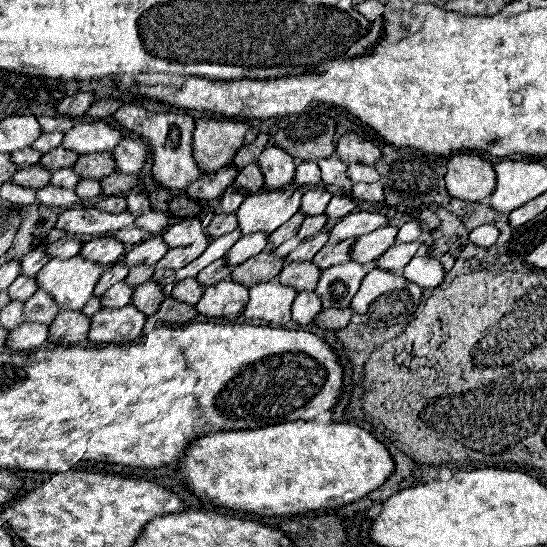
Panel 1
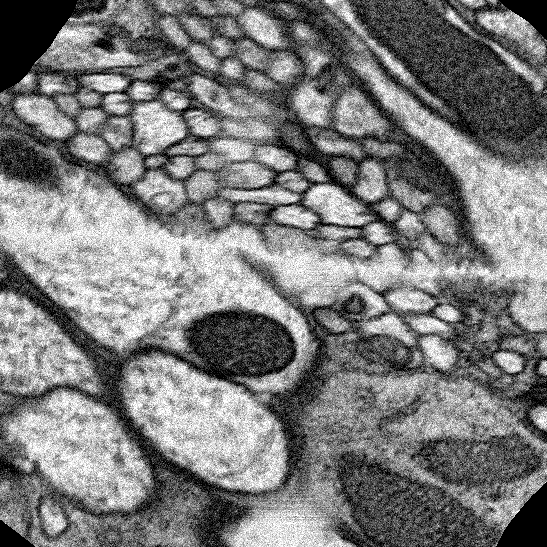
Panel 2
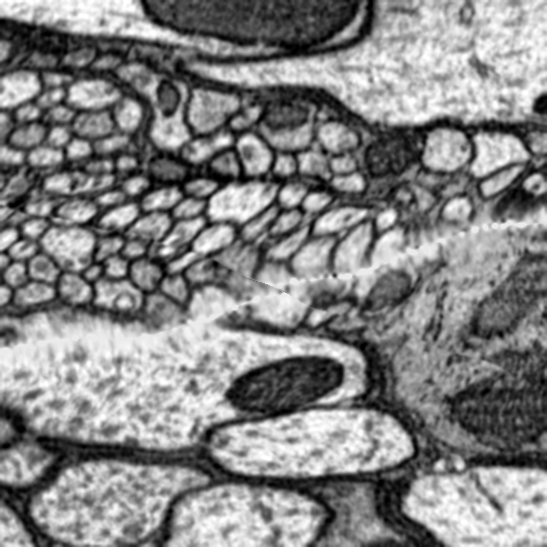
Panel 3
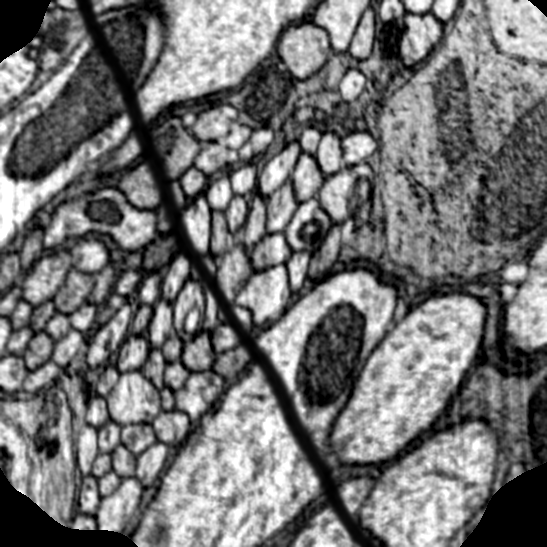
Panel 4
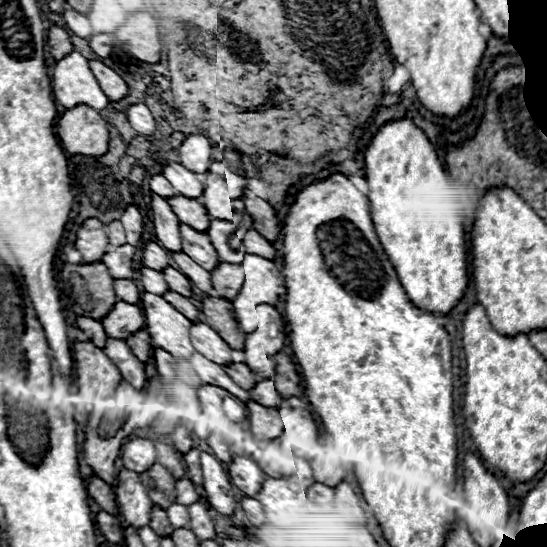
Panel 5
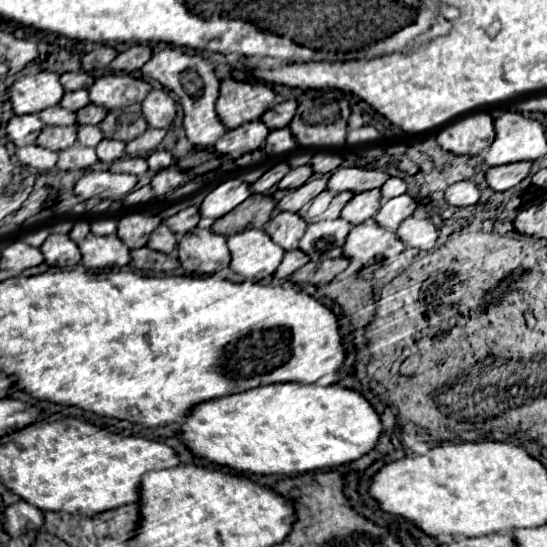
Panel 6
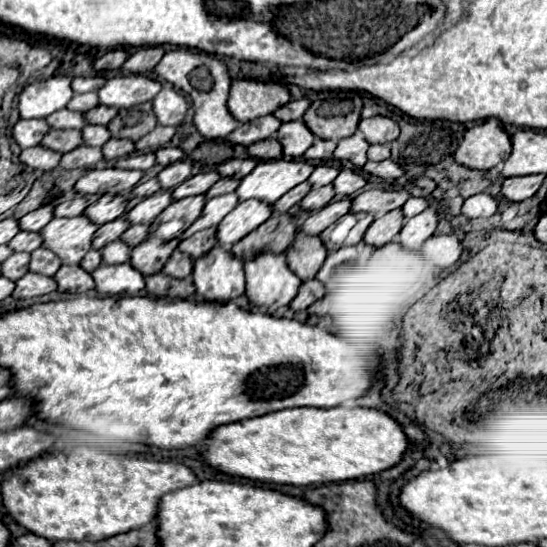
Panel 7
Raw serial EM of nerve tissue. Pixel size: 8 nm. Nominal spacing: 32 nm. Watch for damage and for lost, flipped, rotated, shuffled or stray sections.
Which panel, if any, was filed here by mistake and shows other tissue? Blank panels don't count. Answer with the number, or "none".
none

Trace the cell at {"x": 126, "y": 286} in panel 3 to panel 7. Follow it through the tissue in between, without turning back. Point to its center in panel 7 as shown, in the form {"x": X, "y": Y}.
{"x": 111, "y": 279}

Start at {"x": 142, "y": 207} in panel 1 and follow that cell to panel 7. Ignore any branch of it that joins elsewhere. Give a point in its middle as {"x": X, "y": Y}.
{"x": 167, "y": 156}

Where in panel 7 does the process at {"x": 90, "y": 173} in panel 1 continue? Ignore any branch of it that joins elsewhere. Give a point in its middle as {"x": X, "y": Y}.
{"x": 135, "y": 122}

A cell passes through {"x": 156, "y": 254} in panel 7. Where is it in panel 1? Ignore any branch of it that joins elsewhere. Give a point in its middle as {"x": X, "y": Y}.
{"x": 149, "y": 296}

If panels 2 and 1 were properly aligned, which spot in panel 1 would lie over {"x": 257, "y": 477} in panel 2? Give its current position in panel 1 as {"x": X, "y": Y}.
{"x": 372, "y": 474}

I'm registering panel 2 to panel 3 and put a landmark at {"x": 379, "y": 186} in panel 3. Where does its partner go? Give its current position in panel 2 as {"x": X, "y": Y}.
{"x": 465, "y": 286}

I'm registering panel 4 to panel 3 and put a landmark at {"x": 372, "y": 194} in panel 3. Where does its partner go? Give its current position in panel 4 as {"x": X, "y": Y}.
{"x": 282, "y": 136}

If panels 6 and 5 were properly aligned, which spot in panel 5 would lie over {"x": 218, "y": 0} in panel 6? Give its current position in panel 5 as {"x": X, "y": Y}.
{"x": 24, "y": 419}

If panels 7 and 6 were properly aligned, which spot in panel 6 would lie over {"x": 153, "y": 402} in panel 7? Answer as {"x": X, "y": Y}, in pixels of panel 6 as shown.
{"x": 141, "y": 377}

